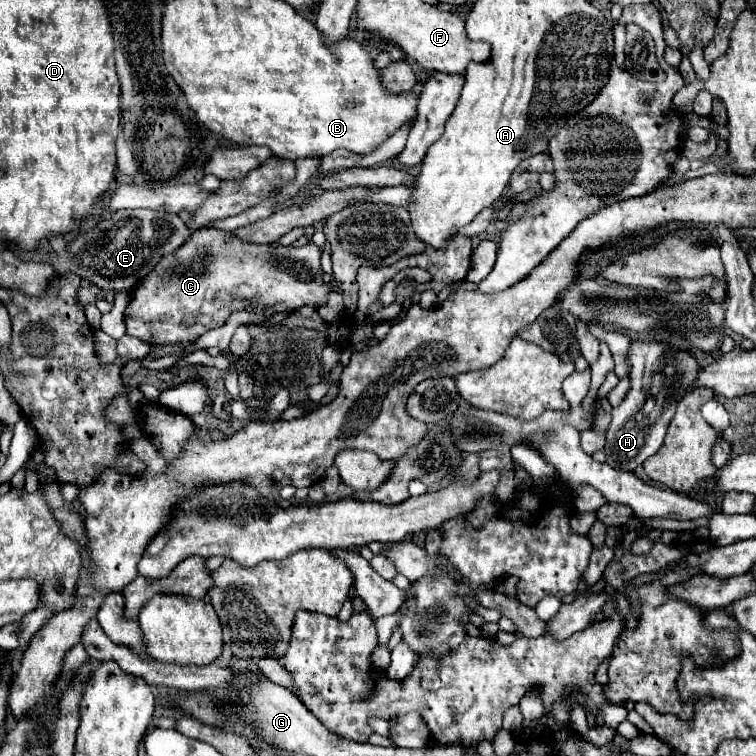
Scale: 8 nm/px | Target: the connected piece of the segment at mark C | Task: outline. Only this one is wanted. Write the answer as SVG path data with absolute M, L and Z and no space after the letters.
M201 229L197 231L181 249L177 249L171 255L165 255L159 265L135 287L133 301L125 309L125 325L127 335L141 337L149 345L163 345L173 343L176 345L188 345L203 335L203 331L209 331L213 327L219 327L225 323L225 319L233 311L255 311L255 313L279 313L279 311L291 311L299 309L303 305L323 305L327 287L321 279L321 249L317 249L313 243L307 243L305 247L271 247L271 245L247 245L243 241L237 241L225 231L217 229Z

